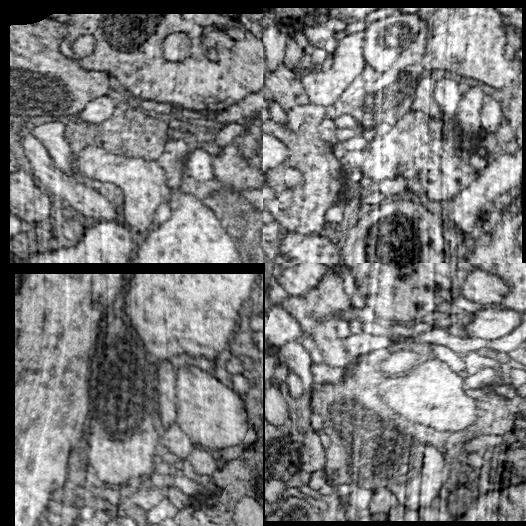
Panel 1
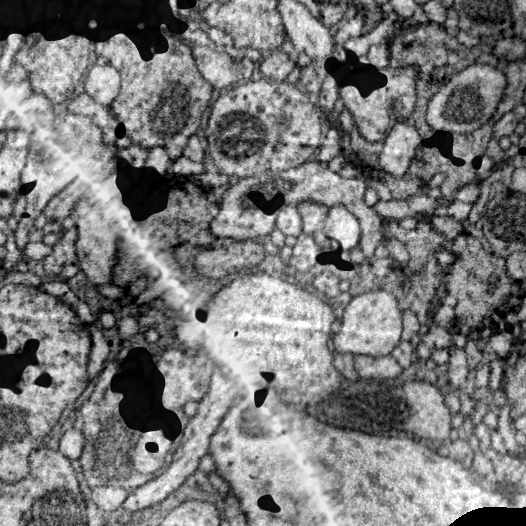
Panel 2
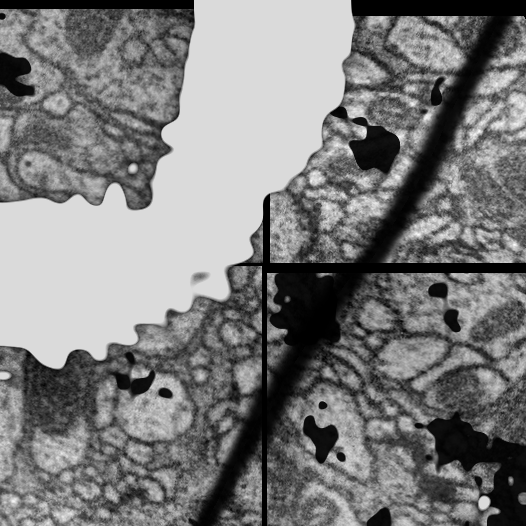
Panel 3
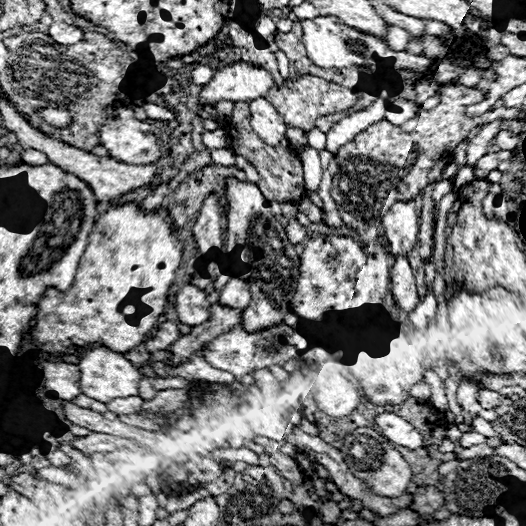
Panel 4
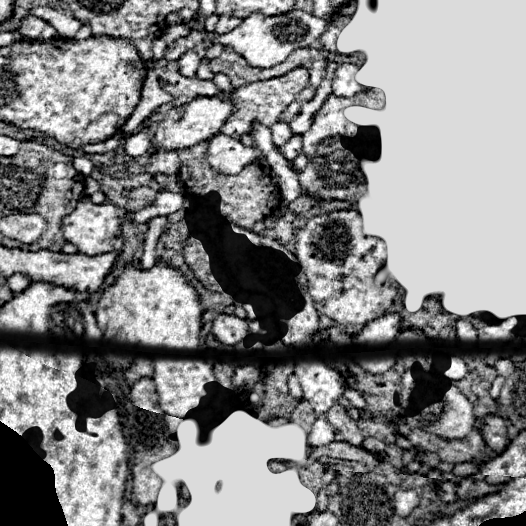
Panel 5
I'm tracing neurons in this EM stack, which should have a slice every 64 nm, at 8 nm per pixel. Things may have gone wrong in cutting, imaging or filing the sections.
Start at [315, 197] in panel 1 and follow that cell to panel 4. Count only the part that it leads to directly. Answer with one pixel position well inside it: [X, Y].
[280, 174]

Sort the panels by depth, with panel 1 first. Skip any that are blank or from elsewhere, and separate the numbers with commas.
1, 3, 2, 5, 4

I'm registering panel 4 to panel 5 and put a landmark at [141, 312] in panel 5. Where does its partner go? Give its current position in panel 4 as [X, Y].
[128, 247]

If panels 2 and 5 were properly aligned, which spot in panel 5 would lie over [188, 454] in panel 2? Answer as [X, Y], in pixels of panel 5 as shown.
[19, 266]

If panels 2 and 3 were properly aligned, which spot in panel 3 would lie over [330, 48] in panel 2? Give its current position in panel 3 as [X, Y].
[391, 379]

